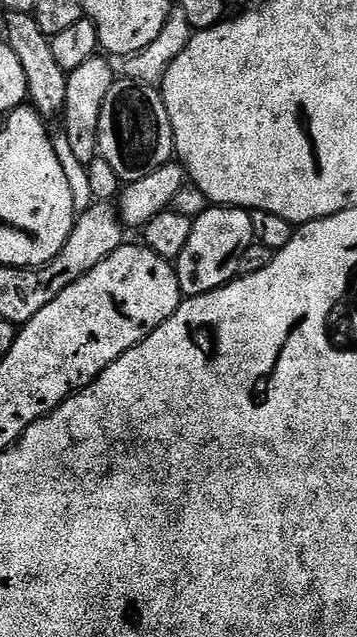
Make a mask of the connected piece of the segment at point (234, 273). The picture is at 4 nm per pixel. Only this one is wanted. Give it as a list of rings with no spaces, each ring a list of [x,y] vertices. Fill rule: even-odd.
[[[209,207],[202,215],[194,218],[190,239],[186,243],[182,255],[178,255],[178,259],[174,263],[181,294],[184,297],[197,297],[236,280],[238,276],[238,259],[242,259],[246,247],[250,247],[253,243],[254,227],[250,227],[249,210],[235,207]]]

